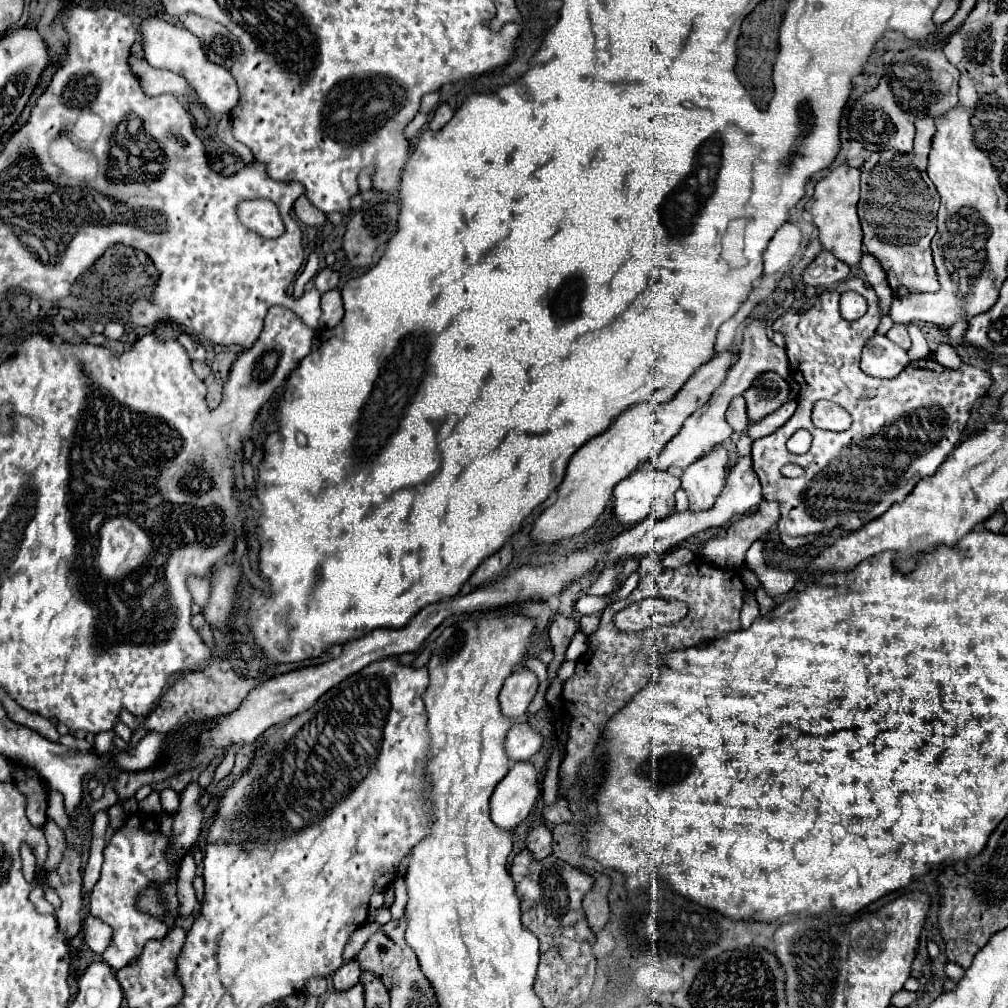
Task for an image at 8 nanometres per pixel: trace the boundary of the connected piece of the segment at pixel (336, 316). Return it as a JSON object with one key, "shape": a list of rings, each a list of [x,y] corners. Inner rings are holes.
{"shape":[[[330,290],[322,294],[322,316],[320,316],[320,328],[334,328],[340,324],[344,316],[344,306],[338,290]]]}

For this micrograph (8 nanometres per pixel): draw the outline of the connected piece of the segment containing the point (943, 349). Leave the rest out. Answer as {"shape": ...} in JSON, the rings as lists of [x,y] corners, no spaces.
{"shape":[[[940,344],[932,356],[934,356],[934,360],[938,360],[940,364],[944,364],[946,368],[952,368],[952,370],[960,368],[960,364],[962,364],[958,354],[956,354],[956,348],[950,344]]]}

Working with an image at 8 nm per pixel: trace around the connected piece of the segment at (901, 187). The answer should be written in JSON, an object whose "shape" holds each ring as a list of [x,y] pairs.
{"shape":[[[930,116],[918,118],[912,152],[874,152],[860,168],[858,216],[864,230],[864,244],[884,268],[890,288],[898,294],[936,292],[940,288],[930,250],[930,240],[936,234],[940,198],[926,174],[926,154],[930,152],[934,130],[934,120]]]}

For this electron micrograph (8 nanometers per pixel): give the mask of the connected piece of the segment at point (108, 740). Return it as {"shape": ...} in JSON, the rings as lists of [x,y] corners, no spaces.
{"shape":[[[112,730],[98,732],[98,734],[94,736],[94,750],[100,752],[100,754],[110,752],[110,748],[112,748],[112,738],[114,738],[114,736],[116,736],[116,734],[114,734]]]}

